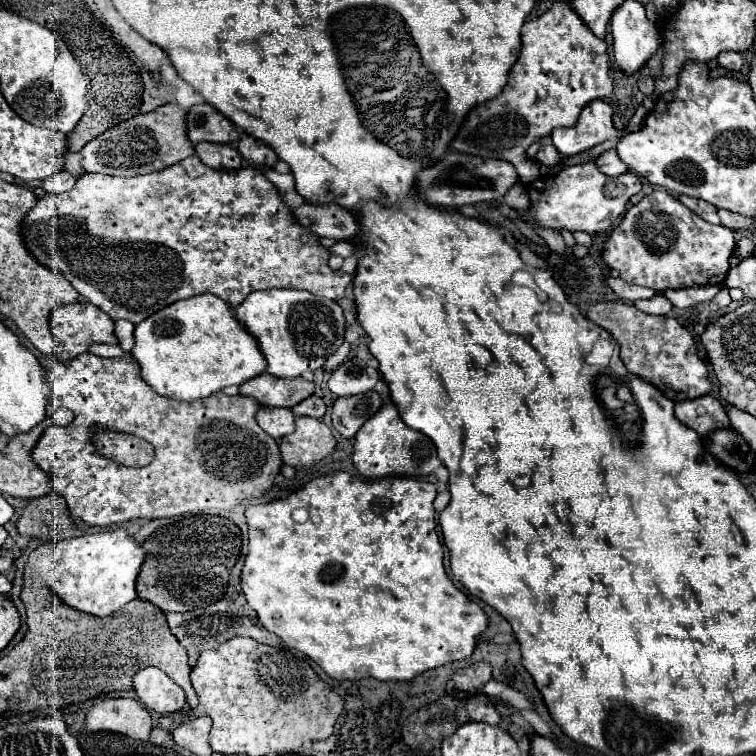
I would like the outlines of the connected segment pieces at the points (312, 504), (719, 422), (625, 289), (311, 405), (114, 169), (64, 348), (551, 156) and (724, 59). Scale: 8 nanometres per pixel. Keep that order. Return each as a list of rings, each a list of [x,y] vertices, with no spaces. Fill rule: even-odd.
[[[339,470],[311,480],[309,484],[305,484],[301,490],[293,492],[287,498],[249,506],[245,510],[245,518],[249,524],[249,552],[241,570],[241,590],[249,606],[257,612],[261,624],[269,632],[277,634],[289,648],[307,654],[331,678],[337,680],[361,680],[361,678],[411,680],[415,674],[471,656],[477,636],[487,630],[487,616],[477,602],[473,602],[465,592],[453,586],[453,582],[447,578],[443,566],[443,546],[435,532],[435,508],[433,508],[435,494],[437,488],[431,482],[423,482],[415,478],[397,478],[397,476],[389,476],[381,480],[361,480],[349,472]],[[307,504],[309,504],[309,520],[305,524],[295,522],[291,518],[291,512],[295,508],[307,508]]]
[[[699,396],[695,400],[683,400],[675,404],[675,416],[687,428],[695,430],[701,438],[717,428],[729,428],[729,418],[723,404],[713,396]]]
[[[607,276],[605,284],[621,298],[621,300],[639,300],[639,298],[651,298],[653,294],[657,294],[651,288],[643,288],[643,286],[635,286],[635,284],[627,284],[623,278],[613,278]]]
[[[313,394],[313,396],[305,398],[303,402],[299,402],[299,404],[293,408],[293,414],[297,414],[297,416],[311,416],[311,418],[323,418],[325,410],[327,410],[327,408],[325,408],[321,396]]]
[[[165,104],[149,114],[133,116],[101,136],[93,138],[83,150],[83,166],[87,172],[101,172],[109,176],[139,176],[163,170],[175,162],[193,156],[193,144],[185,136],[185,110],[177,104]]]
[[[77,302],[77,304],[69,304],[53,310],[51,330],[57,342],[55,356],[59,360],[71,360],[81,352],[85,352],[91,344],[113,344],[113,346],[117,344],[117,338],[113,336],[113,320],[103,310],[99,310],[89,302]]]
[[[543,144],[543,146],[539,148],[535,160],[537,160],[539,164],[545,164],[545,166],[555,166],[555,164],[561,160],[561,156],[559,156],[557,148],[553,148],[553,144]]]
[[[721,52],[721,54],[717,56],[717,62],[719,62],[723,68],[733,70],[733,72],[739,72],[741,66],[743,66],[743,58],[741,58],[741,54],[737,54],[737,52]]]

